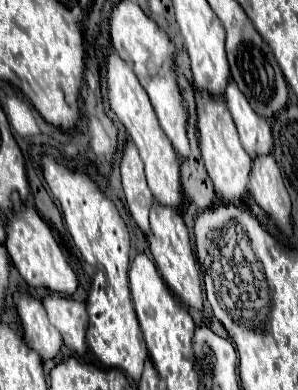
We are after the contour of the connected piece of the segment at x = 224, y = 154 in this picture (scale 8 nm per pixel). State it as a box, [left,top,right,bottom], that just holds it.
[198,93,252,203]

